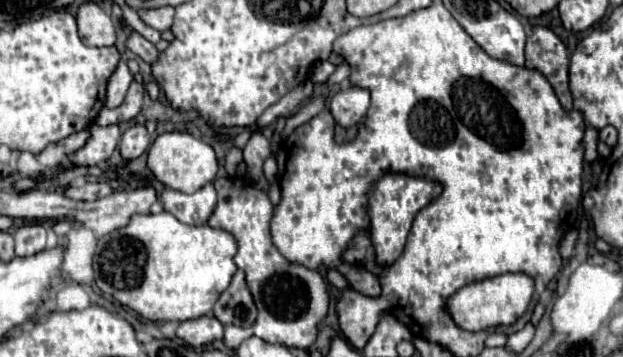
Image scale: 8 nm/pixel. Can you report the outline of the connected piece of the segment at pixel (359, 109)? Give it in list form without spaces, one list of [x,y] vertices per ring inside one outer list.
[[[348,88],[348,90],[340,90],[332,100],[330,100],[330,110],[332,116],[336,120],[336,124],[348,128],[356,122],[360,122],[360,118],[366,114],[370,106],[370,94],[364,88]]]

